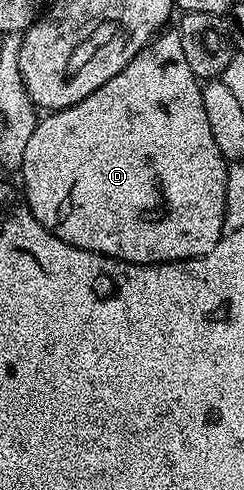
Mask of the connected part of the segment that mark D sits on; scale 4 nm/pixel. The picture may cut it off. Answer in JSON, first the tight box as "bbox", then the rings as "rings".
{"bbox":[20,29,228,266],"rings":[[[177,29],[169,30],[151,38],[147,46],[119,74],[112,76],[108,84],[96,88],[92,96],[80,100],[75,106],[39,117],[24,151],[20,171],[23,186],[21,189],[24,191],[26,205],[30,207],[32,216],[40,220],[40,224],[48,233],[81,250],[116,258],[119,262],[134,262],[137,266],[153,266],[160,262],[187,262],[189,258],[199,258],[212,252],[212,248],[216,248],[224,233],[228,163],[220,148],[216,148],[216,140],[212,136],[212,124],[208,124],[208,112],[204,112],[202,86],[192,72],[192,68],[188,68],[188,60],[184,57],[182,35]]]}

